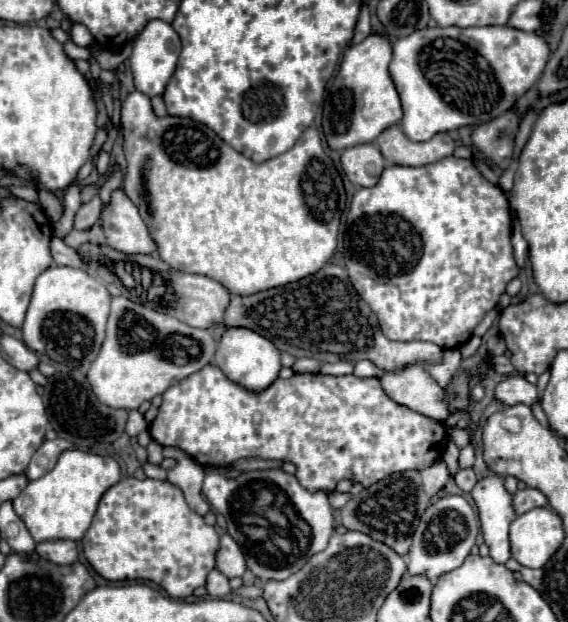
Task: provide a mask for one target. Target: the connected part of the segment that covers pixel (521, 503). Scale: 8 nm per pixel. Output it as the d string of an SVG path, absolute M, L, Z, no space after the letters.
M526 487L526 489L514 493L512 505L514 505L516 513L522 515L522 513L534 509L534 507L548 507L548 497L544 497L544 493L540 493L538 489Z

